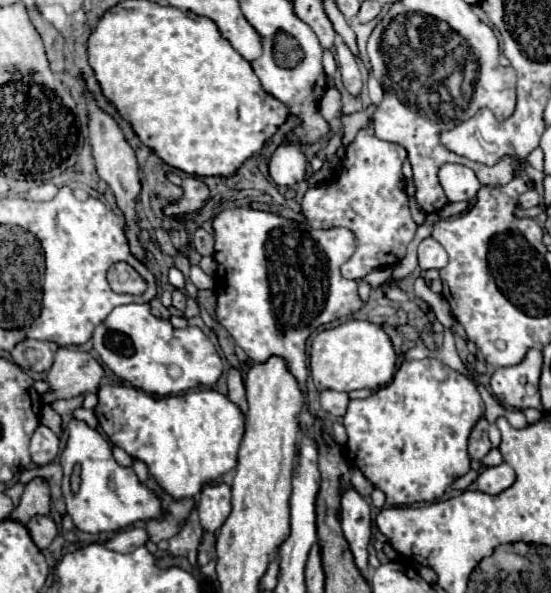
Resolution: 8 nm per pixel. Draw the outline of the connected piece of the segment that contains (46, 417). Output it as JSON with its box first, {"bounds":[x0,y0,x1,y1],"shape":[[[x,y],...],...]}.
{"bounds":[41,405,61,433],"shape":[[[45,405],[41,411],[41,423],[47,425],[49,429],[53,429],[55,433],[61,433],[61,417],[49,405]]]}

